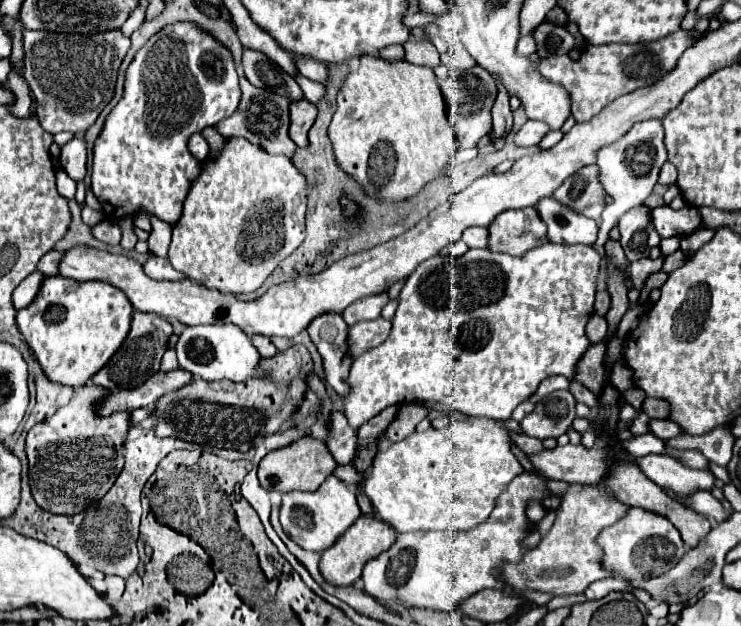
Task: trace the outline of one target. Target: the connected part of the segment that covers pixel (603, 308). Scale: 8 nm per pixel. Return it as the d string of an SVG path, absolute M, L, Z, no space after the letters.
M606 291L597 292L594 303L594 312L600 316L605 316L610 308L610 297Z

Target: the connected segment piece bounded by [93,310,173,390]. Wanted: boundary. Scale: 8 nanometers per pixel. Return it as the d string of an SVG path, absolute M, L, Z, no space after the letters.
M133 312L133 322L131 322L131 332L125 340L125 344L113 354L109 364L101 368L95 376L93 382L97 386L103 386L107 390L123 390L123 388L137 388L143 382L147 382L153 374L159 372L159 364L163 358L163 352L169 348L169 338L173 334L173 326L169 320L159 318L159 314L151 312Z

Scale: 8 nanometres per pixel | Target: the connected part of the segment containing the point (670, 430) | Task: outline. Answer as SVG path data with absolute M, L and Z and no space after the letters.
M651 420L649 422L649 432L661 440L669 440L673 436L679 436L681 434L681 428L671 422L671 420Z

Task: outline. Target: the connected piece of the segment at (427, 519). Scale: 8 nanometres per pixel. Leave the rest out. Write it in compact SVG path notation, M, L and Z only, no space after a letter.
M483 416L451 420L451 424L441 430L429 428L427 432L413 432L401 442L391 444L387 450L377 452L369 478L363 484L363 492L375 508L375 516L387 522L395 532L469 530L489 518L499 494L517 474L523 472L523 466L511 452L511 444L505 422Z

